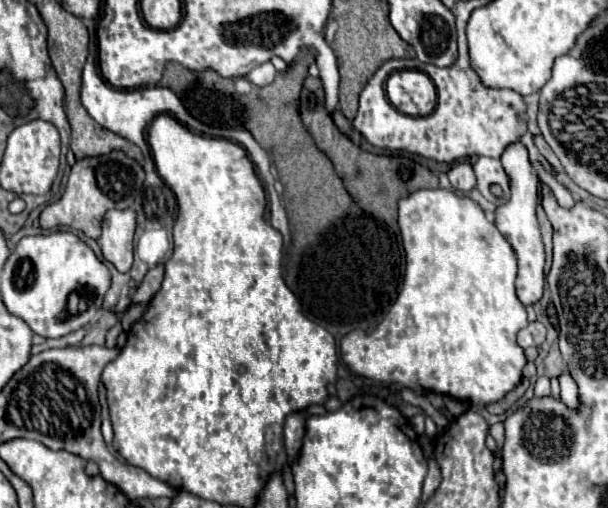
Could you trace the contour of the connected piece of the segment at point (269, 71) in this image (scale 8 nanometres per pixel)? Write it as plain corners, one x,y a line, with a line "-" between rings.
267,61
267,63
263,63
263,65
255,67
255,69
249,73
249,81
251,81
253,85
263,87
263,85
267,85
267,83
271,83
271,81
273,81
275,73
277,73
277,71
275,71
273,63
271,63
271,61

